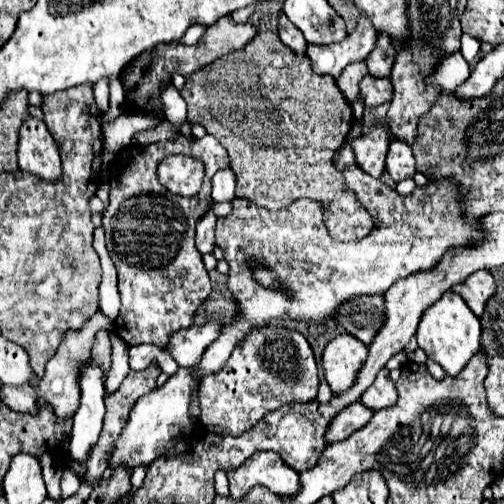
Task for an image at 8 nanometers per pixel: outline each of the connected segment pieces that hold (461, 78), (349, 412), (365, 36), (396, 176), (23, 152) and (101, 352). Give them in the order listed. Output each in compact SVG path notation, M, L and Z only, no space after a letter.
M454 53L442 59L436 71L426 79L430 85L438 85L444 91L454 91L460 83L464 83L470 75L470 67L464 61L462 53Z
M360 401L344 407L328 425L324 439L326 443L336 443L336 441L344 441L346 437L350 437L354 431L362 429L368 421L370 421L372 413L368 413L368 409L364 409L364 405L360 405Z
M360 15L354 33L350 33L342 43L332 45L308 45L306 55L312 61L312 69L318 75L340 77L344 67L354 61L364 61L376 47L378 31L372 27L366 15Z
M392 141L390 149L388 149L388 157L386 157L386 171L390 173L390 177L398 183L406 177L414 177L416 167L414 167L414 155L412 149L402 143L402 141Z
M26 117L20 127L18 167L44 177L46 181L56 181L56 177L60 177L60 153L56 141L52 141L44 121L36 117Z
M100 331L94 343L94 361L98 361L104 369L104 373L110 371L110 363L112 363L112 343L110 343L110 333L108 331Z

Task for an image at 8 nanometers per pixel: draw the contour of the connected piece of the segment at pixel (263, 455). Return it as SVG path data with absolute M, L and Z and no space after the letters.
M256 451L244 465L234 471L228 471L230 481L230 497L242 499L254 485L268 487L274 495L288 497L298 493L300 481L298 473L288 467L278 453L274 451Z

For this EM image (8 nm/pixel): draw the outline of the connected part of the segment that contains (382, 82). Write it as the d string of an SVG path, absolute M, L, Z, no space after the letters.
M366 75L360 81L360 97L364 99L366 107L376 107L376 105L390 101L392 93L394 93L394 89L392 89L392 83L388 77L378 79L378 77Z

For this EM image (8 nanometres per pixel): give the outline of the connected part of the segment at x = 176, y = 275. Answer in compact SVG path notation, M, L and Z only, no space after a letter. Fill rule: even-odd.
M178 135L176 141L128 147L116 155L110 167L110 203L102 225L106 229L110 257L118 269L118 289L122 297L122 309L114 323L116 333L126 345L152 343L164 349L172 333L192 325L196 309L210 295L210 279L202 255L194 245L194 229L198 219L212 207L212 175L218 169L228 169L230 159L210 135L202 139L184 139ZM168 155L186 155L202 161L202 189L194 197L168 193L158 181L156 169Z

